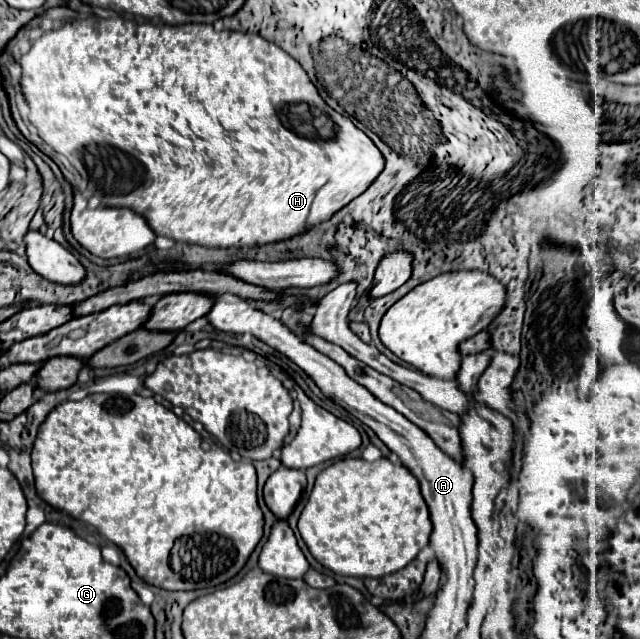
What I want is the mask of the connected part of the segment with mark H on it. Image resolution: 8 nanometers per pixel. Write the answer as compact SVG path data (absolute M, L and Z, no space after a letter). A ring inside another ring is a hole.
M91 16L87 20L75 18L71 22L65 22L61 28L45 32L41 38L33 40L29 52L21 54L19 64L21 92L29 106L29 122L37 128L37 134L55 152L67 156L75 170L87 174L87 178L95 182L99 194L103 196L103 206L131 208L139 212L147 220L147 224L151 224L151 230L155 234L167 236L177 242L189 242L207 248L241 248L287 240L333 216L355 196L363 194L383 170L383 156L379 148L371 142L371 138L365 136L349 118L337 114L321 100L317 88L311 84L299 62L295 62L291 56L287 56L287 52L257 34L243 34L231 30L217 32L212 24L153 26L149 22L139 24L135 20L125 20L123 16ZM297 124L321 124L321 132L315 128L317 136L305 138L297 134Z

